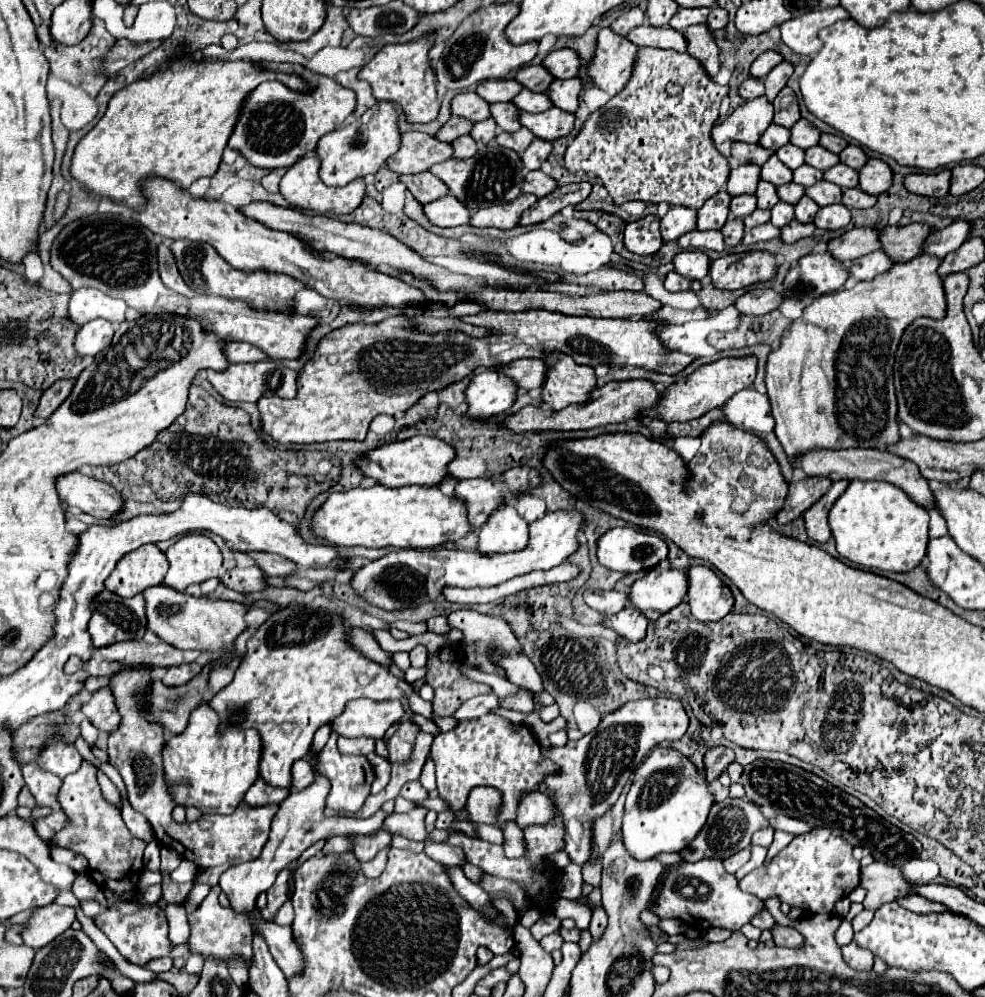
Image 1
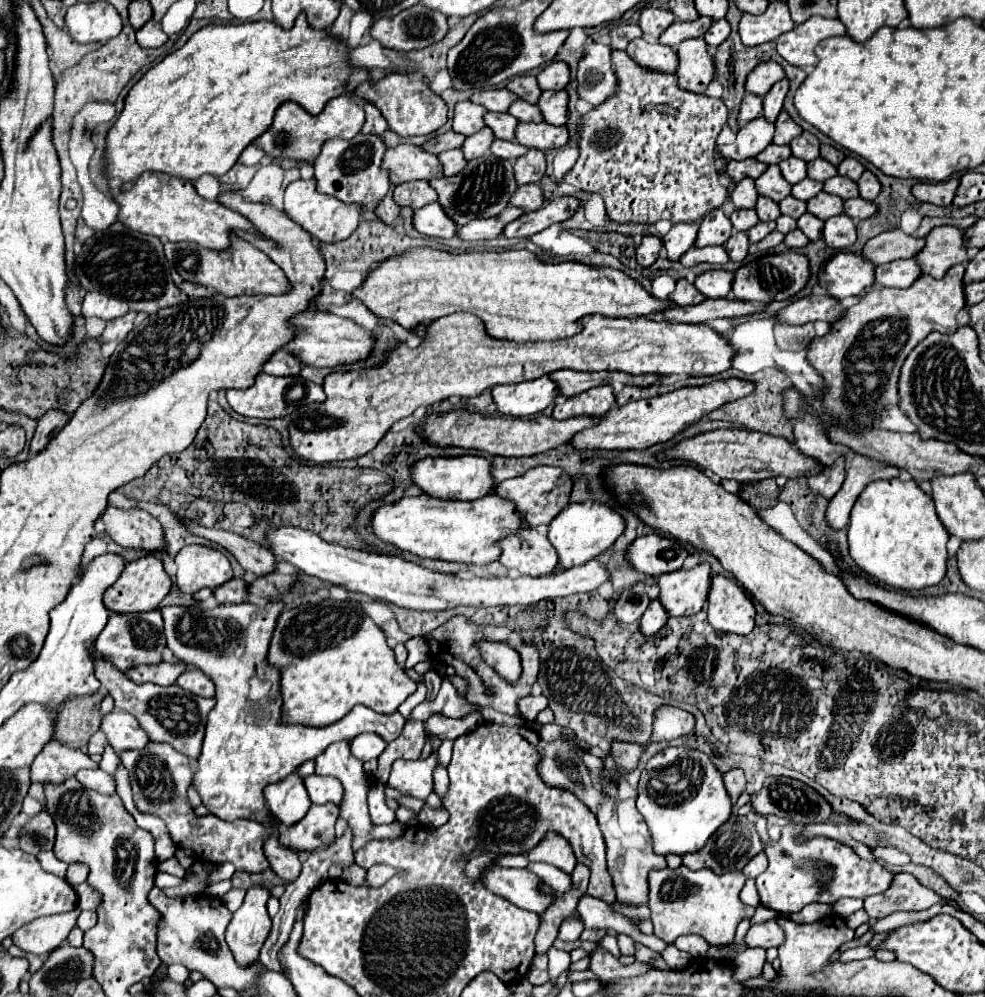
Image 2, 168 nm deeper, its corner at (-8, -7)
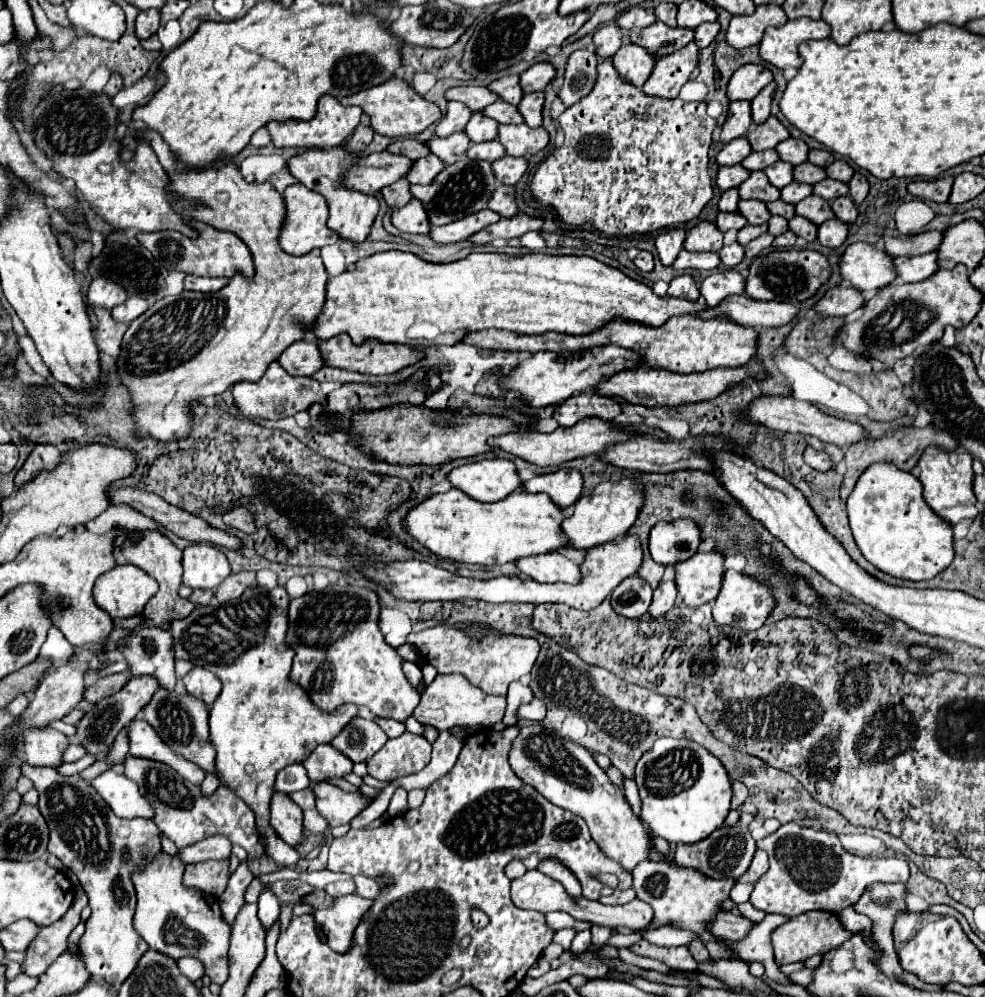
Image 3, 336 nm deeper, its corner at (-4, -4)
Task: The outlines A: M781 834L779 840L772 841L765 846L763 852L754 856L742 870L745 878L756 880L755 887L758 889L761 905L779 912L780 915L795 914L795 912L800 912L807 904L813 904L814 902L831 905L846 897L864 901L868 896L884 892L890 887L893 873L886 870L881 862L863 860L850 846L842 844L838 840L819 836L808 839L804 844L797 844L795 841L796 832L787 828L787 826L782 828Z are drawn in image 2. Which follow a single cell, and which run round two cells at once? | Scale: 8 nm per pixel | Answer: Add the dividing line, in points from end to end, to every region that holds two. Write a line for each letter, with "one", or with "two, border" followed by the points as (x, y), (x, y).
A: two, border (764, 851), (768, 863), (755, 879)

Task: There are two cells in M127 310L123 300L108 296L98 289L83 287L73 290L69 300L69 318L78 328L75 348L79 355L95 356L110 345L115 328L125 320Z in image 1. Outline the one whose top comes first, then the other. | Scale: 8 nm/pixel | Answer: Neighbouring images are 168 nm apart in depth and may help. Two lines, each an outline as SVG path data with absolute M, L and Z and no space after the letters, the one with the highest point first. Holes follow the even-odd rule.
M89 287L73 290L69 300L70 321L79 328L100 318L116 327L125 320L126 310L123 300Z
M95 319L81 325L75 337L75 348L79 355L95 356L110 345L115 333L115 326L105 319Z

